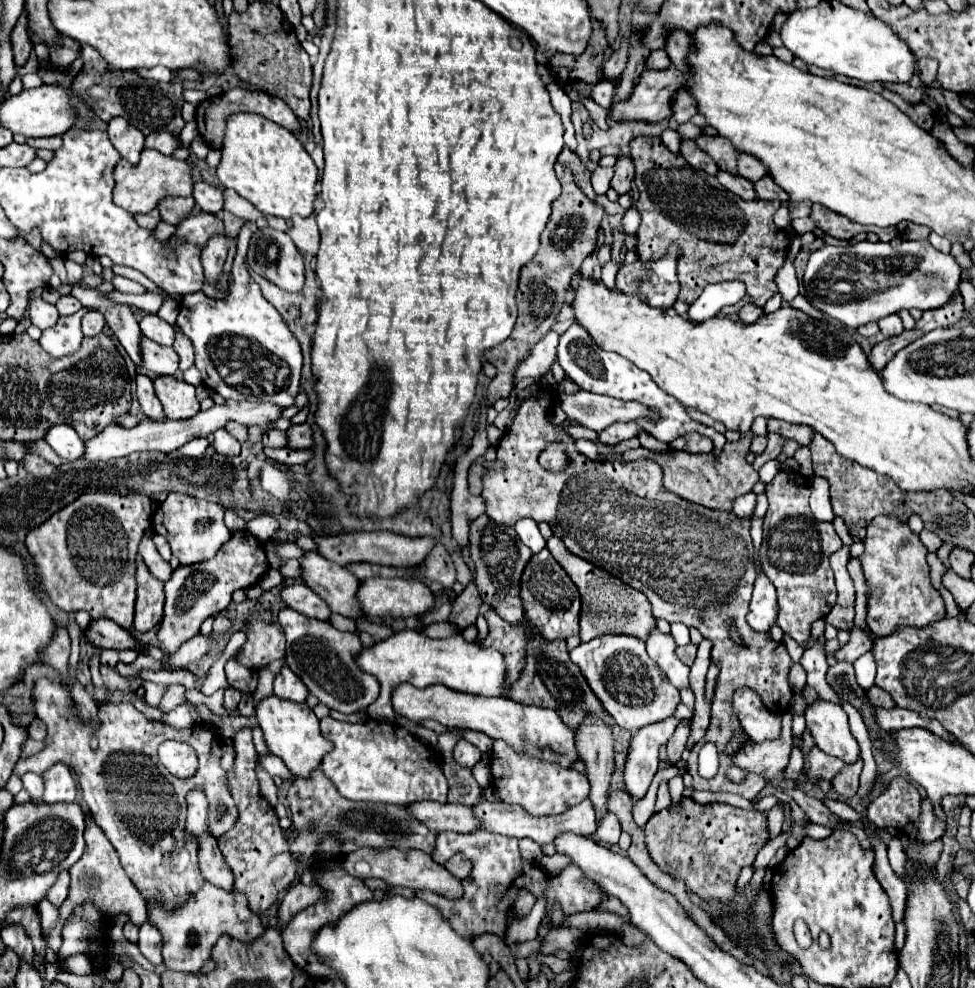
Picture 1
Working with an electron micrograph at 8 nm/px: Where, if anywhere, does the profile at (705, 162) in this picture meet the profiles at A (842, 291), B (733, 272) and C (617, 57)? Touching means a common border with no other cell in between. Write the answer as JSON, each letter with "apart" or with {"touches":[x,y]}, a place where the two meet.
{"A":"apart","B":{"touches":[694,166]},"C":"apart"}

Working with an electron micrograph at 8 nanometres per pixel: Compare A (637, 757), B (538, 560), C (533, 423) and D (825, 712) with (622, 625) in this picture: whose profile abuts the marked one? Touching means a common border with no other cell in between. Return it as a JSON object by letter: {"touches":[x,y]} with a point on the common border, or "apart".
{"A":"apart","B":{"touches":[572,583]},"C":{"touches":[608,573]},"D":"apart"}

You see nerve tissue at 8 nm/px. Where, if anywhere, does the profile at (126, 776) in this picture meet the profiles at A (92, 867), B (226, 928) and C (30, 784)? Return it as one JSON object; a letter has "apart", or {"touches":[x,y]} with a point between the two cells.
{"A":{"touches":[120,862]},"B":{"touches":[181,905]},"C":{"touches":[31,772]}}

